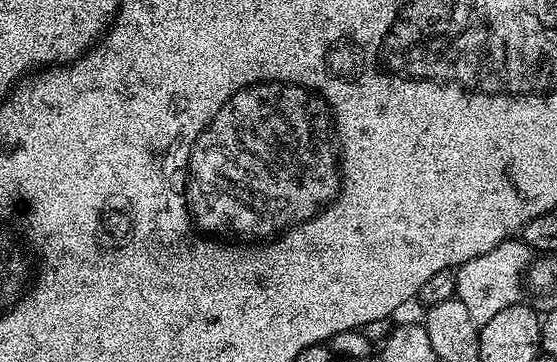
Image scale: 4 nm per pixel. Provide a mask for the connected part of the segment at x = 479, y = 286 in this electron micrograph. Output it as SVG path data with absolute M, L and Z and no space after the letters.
M521 238L505 239L496 249L488 249L472 261L464 261L454 271L456 277L456 298L468 308L468 314L478 328L488 325L500 309L513 307L522 296L522 274L526 275L532 263L532 252Z

